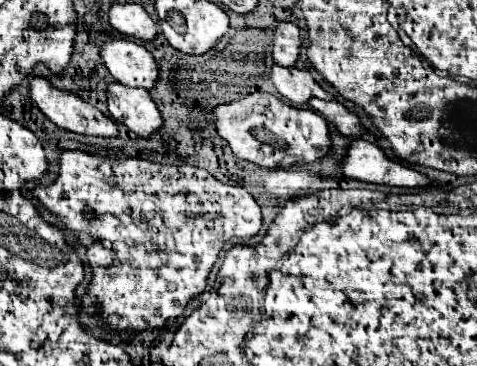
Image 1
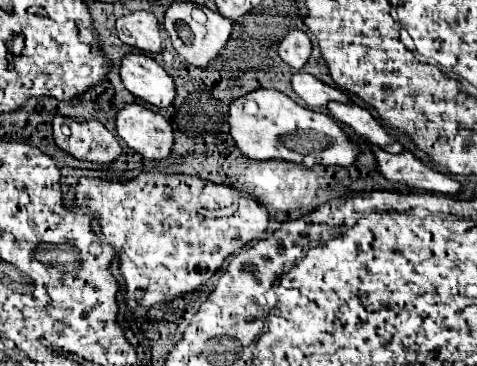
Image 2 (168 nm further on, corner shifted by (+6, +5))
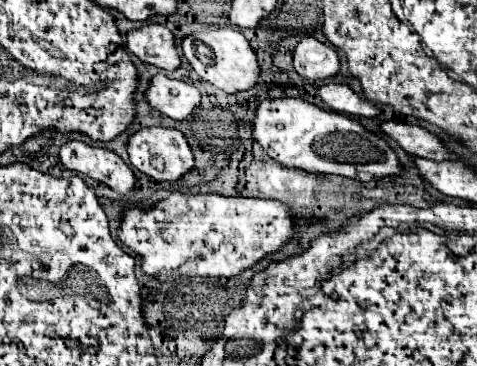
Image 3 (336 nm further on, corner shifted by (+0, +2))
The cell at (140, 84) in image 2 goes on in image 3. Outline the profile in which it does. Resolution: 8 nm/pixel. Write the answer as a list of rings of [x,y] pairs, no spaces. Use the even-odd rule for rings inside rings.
[[[156,74],[146,92],[148,104],[160,110],[172,120],[186,120],[194,108],[202,102],[200,90],[182,80],[170,80],[164,74]]]

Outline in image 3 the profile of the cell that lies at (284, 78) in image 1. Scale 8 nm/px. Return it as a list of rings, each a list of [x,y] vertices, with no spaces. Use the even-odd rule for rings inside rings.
[[[326,84],[318,90],[320,98],[336,112],[350,114],[350,116],[380,116],[382,108],[372,104],[370,100],[360,98],[350,86],[346,84]]]

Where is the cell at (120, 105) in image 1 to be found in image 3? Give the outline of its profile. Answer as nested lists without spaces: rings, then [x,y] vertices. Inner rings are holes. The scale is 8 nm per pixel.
[[[146,128],[130,136],[128,140],[128,154],[130,162],[142,174],[158,180],[158,182],[174,182],[180,180],[186,172],[194,168],[194,154],[182,136],[182,132],[172,128]]]

